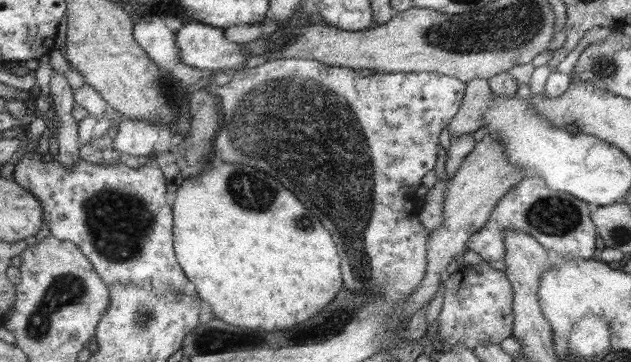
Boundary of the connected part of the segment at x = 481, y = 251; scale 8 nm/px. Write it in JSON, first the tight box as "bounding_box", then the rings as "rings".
{"bounding_box":[466,176,599,263],"rings":[[[537,176],[524,177],[498,201],[489,221],[466,241],[467,250],[475,251],[485,263],[499,261],[506,254],[504,231],[521,231],[534,237],[554,258],[591,259],[599,247],[598,227],[591,219],[592,203],[585,203],[574,195],[554,190]]]}

